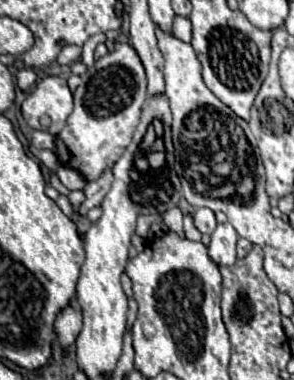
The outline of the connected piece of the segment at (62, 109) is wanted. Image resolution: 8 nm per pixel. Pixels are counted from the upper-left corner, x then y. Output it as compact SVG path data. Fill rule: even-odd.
M45 76L37 82L35 90L25 98L23 106L23 118L31 128L41 130L39 118L47 114L51 118L51 126L47 132L57 134L65 126L65 120L73 112L73 96L67 86L67 80L59 76Z

